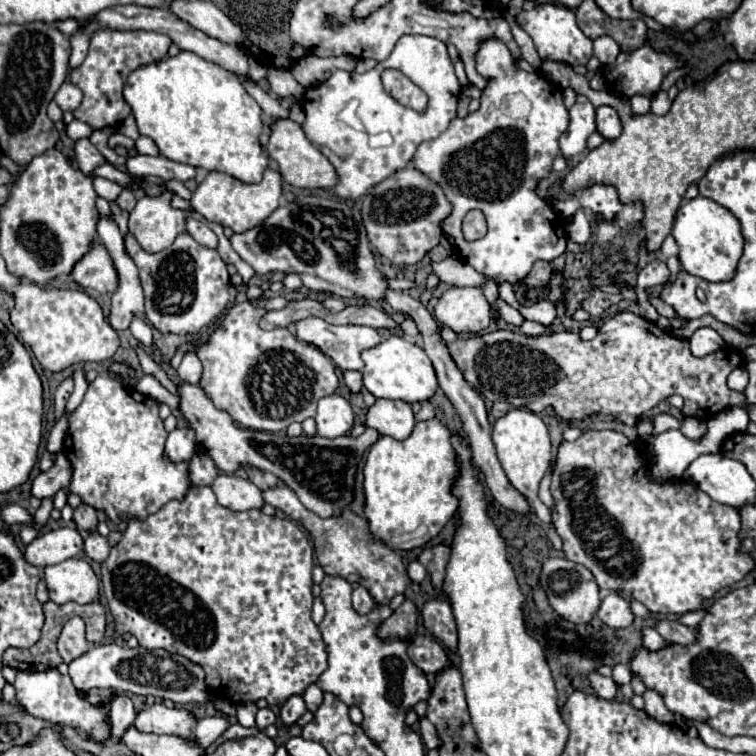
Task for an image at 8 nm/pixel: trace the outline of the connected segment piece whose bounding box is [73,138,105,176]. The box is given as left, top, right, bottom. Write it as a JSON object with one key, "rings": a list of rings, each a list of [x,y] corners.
{"rings":[[[81,138],[75,142],[75,148],[73,148],[73,154],[75,154],[75,160],[77,160],[77,166],[83,174],[91,174],[93,168],[101,166],[105,162],[105,158],[99,154],[99,150],[87,140],[87,138]]]}

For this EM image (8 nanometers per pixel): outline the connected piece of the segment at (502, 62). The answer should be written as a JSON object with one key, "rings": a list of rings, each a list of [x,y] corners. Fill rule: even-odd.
{"rings":[[[487,38],[479,46],[475,62],[477,72],[489,78],[489,86],[485,88],[485,106],[467,118],[453,120],[439,138],[423,142],[415,154],[415,168],[433,178],[451,200],[453,212],[443,222],[443,232],[455,238],[455,246],[461,258],[469,262],[477,272],[493,278],[497,284],[517,284],[525,278],[525,274],[529,274],[535,260],[555,260],[567,250],[565,226],[555,222],[555,210],[535,194],[537,182],[549,174],[553,160],[559,154],[557,140],[567,130],[567,108],[563,104],[561,88],[547,82],[541,74],[517,70],[511,60],[511,52],[501,40]],[[473,208],[479,208],[485,214],[489,232],[481,240],[467,242],[461,234],[461,220]]]}

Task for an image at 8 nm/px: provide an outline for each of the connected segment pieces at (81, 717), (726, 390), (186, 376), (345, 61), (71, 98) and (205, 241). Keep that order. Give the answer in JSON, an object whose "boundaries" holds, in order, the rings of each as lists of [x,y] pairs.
{"boundaries":[[[[57,668],[47,670],[47,672],[17,672],[15,680],[15,690],[17,690],[17,700],[19,706],[23,706],[31,716],[43,718],[51,724],[59,726],[71,726],[87,732],[91,738],[105,742],[111,736],[111,726],[105,720],[107,708],[105,706],[91,706],[79,690],[75,690],[73,682],[69,676],[61,676]]],[[[617,312],[613,318],[605,320],[599,328],[599,334],[593,340],[581,340],[575,332],[551,332],[541,336],[527,336],[523,332],[511,330],[495,330],[483,336],[459,338],[457,342],[447,344],[451,358],[461,370],[463,378],[487,400],[503,400],[513,408],[527,408],[535,414],[545,408],[553,408],[561,420],[579,422],[591,414],[609,414],[619,418],[627,426],[633,426],[639,416],[649,412],[661,400],[671,394],[679,394],[685,400],[681,414],[685,418],[701,418],[707,420],[713,414],[729,406],[741,406],[745,396],[727,386],[727,376],[733,368],[743,364],[743,356],[737,348],[721,348],[715,354],[705,358],[695,358],[689,350],[689,342],[685,338],[675,338],[669,332],[657,328],[651,320],[643,318],[635,312]]],[[[193,352],[187,354],[187,356],[183,358],[183,362],[181,362],[181,366],[177,368],[177,374],[179,374],[179,378],[181,378],[183,382],[187,382],[187,384],[199,384],[201,374],[203,374],[203,366],[201,366],[197,354],[193,354]]],[[[313,54],[303,56],[297,60],[297,64],[291,68],[293,78],[303,86],[311,88],[315,84],[323,82],[323,72],[335,72],[335,70],[355,70],[357,60],[353,56],[337,56],[337,58],[317,58]]],[[[65,82],[55,94],[55,102],[59,104],[61,110],[71,110],[73,112],[81,104],[81,100],[83,100],[83,92],[71,82]]],[[[187,218],[187,232],[199,242],[199,244],[203,244],[203,246],[207,246],[207,248],[217,248],[217,244],[219,244],[219,240],[217,240],[217,234],[205,224],[205,222],[201,222],[201,220],[195,220],[195,218]]]]}

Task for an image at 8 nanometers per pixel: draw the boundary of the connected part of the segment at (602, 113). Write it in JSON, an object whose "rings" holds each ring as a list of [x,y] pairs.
{"rings":[[[609,106],[597,108],[597,132],[605,140],[613,140],[621,134],[621,122],[619,122],[619,116],[613,108],[609,108]]]}

